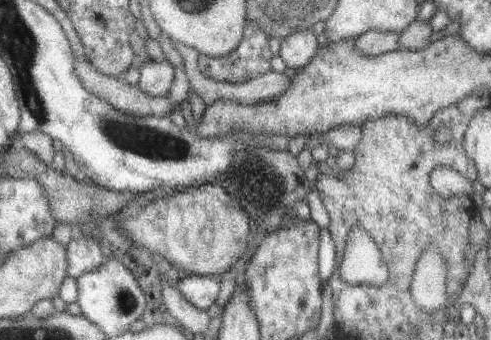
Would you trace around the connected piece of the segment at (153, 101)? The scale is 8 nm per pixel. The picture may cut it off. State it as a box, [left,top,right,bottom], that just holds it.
[73,56,181,117]

